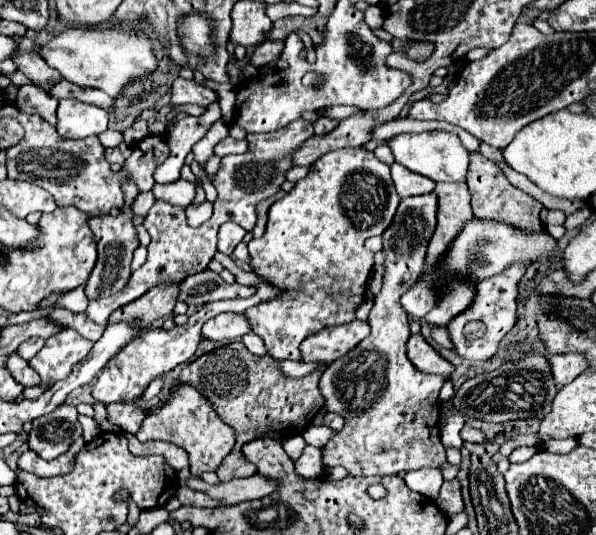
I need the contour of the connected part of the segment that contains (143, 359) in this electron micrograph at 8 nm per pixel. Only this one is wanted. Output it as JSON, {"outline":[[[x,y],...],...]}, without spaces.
{"outline":[[[259,283],[255,287],[255,293],[247,299],[227,299],[227,301],[213,301],[203,305],[195,315],[189,317],[189,321],[181,327],[173,327],[171,331],[165,329],[145,329],[143,333],[139,333],[139,337],[135,337],[135,341],[127,343],[127,349],[121,349],[101,371],[97,383],[91,389],[93,399],[101,401],[101,403],[125,403],[125,401],[133,401],[137,397],[141,397],[147,389],[147,385],[159,377],[165,371],[171,371],[173,367],[189,361],[197,349],[197,339],[199,339],[199,329],[203,327],[203,323],[211,317],[217,317],[221,311],[223,313],[243,313],[245,309],[249,309],[251,305],[259,305],[263,301],[269,301],[277,295],[277,289],[271,287],[269,283]]]}

